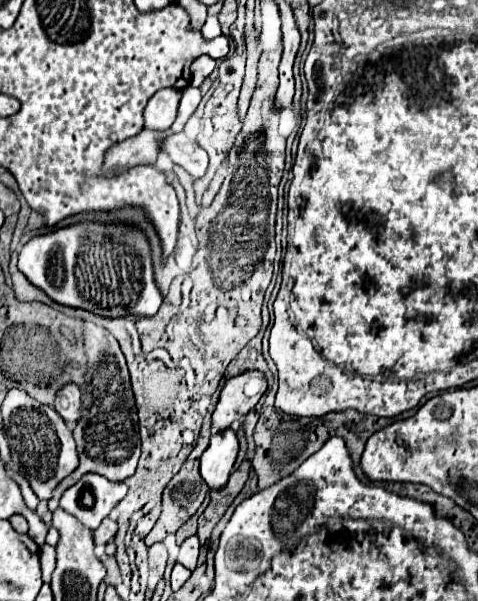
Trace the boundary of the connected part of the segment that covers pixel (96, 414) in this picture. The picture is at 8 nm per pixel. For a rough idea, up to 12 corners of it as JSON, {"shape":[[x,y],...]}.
{"shape":[[83,321],[87,385],[73,429],[85,473],[133,475],[139,421],[119,341]]}

